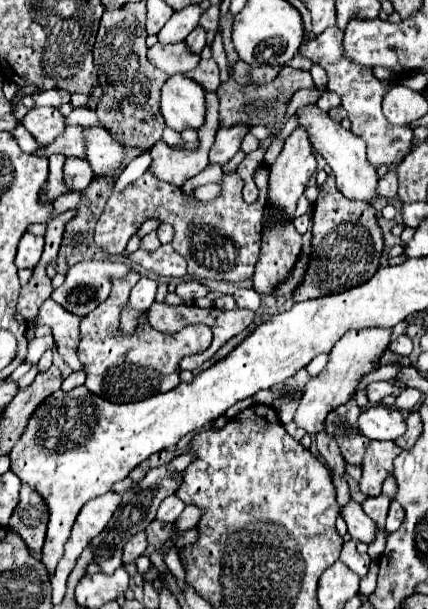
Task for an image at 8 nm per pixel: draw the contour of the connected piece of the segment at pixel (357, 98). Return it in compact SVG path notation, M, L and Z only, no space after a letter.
M330 26L316 38L308 38L300 46L300 54L308 58L314 64L320 64L328 72L328 90L336 92L342 98L342 106L348 112L348 118L352 122L352 134L360 136L366 142L368 148L368 160L374 166L386 164L392 166L396 162L402 162L404 156L410 152L412 144L412 128L408 126L392 126L384 114L382 114L382 98L392 88L390 80L378 80L372 74L372 68L354 64L344 58L342 54L342 30L338 26Z

